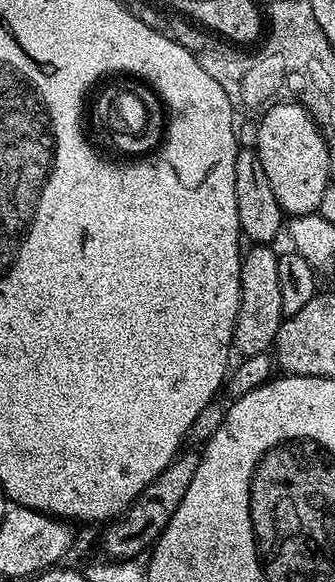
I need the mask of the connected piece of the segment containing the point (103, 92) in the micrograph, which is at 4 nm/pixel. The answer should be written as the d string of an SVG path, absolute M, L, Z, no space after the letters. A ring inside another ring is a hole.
M103 69L99 77L91 77L91 81L87 81L87 89L83 89L83 97L79 97L79 133L83 133L83 141L87 149L91 149L91 153L95 153L99 161L107 161L107 165L135 165L137 159L133 157L147 153L153 143L155 147L151 149L151 155L147 161L151 161L151 157L159 157L159 153L167 149L167 141L171 141L171 125L175 125L175 109L171 109L173 121L159 121L157 127L149 127L147 149L145 151L137 149L137 139L131 137L131 151L129 151L129 133L125 133L125 127L121 127L121 123L117 121L115 105L113 105L115 95L113 95L113 89L109 89L113 81L117 81L119 75L125 71L127 69ZM123 157L129 157L129 159L123 159Z

